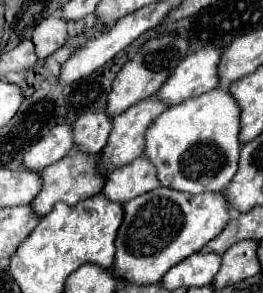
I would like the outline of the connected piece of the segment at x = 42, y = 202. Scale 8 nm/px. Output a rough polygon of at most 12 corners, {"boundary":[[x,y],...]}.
{"boundary":[[71,150],[47,166],[31,202],[39,216],[69,206],[103,190],[95,158]]}

